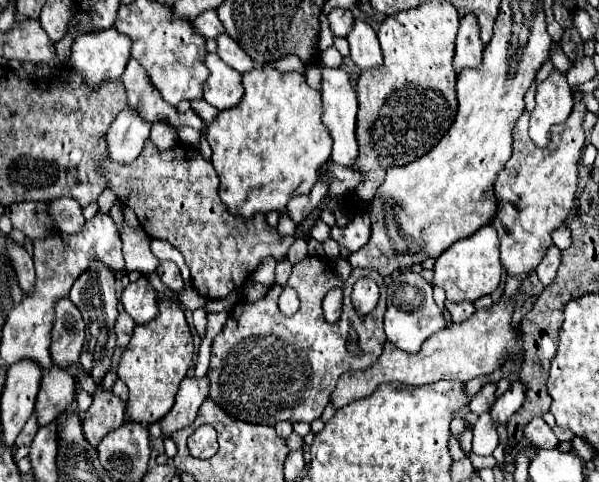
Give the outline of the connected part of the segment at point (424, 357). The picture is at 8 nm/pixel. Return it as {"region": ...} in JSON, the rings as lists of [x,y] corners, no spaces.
{"region":[[[499,299],[489,309],[475,311],[475,315],[459,325],[451,323],[443,331],[431,335],[423,345],[421,351],[409,355],[397,349],[391,341],[385,343],[379,361],[365,369],[365,371],[351,371],[343,373],[337,381],[337,387],[331,395],[331,405],[335,409],[345,407],[351,401],[361,397],[369,397],[381,383],[405,383],[405,385],[427,385],[441,379],[455,379],[455,381],[471,381],[473,377],[491,375],[499,365],[501,357],[511,357],[517,351],[517,335],[511,329],[511,315],[513,305],[507,299]]]}

